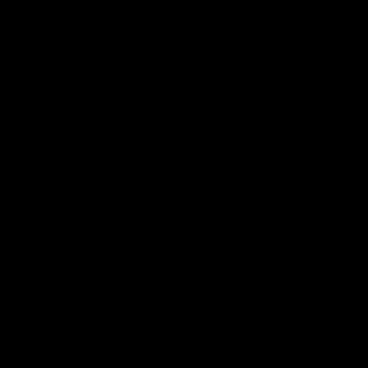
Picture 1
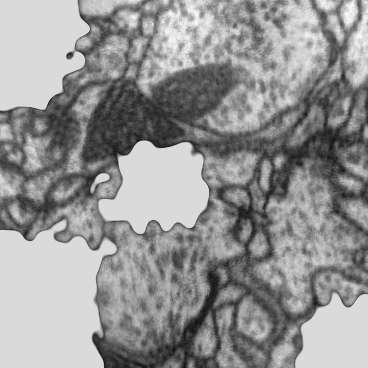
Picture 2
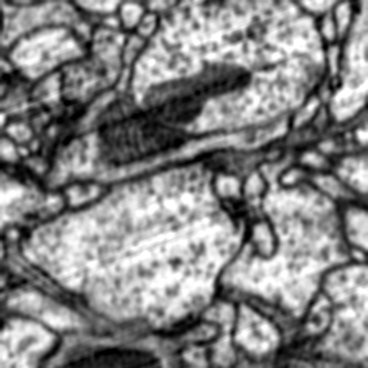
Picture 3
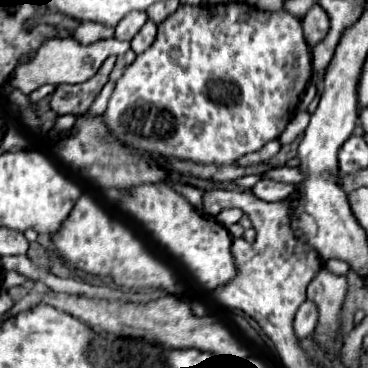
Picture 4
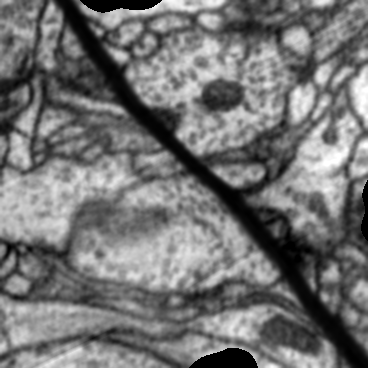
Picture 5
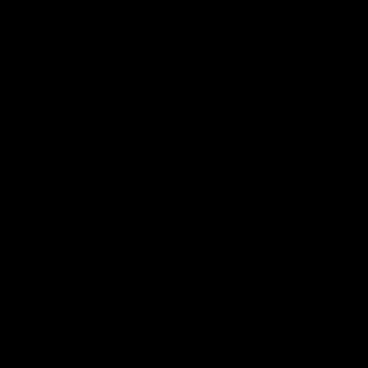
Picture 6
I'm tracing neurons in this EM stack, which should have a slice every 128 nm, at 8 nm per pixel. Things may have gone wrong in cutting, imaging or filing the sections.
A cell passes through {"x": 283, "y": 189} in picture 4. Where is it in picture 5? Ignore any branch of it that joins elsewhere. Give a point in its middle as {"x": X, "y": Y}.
{"x": 247, "y": 175}

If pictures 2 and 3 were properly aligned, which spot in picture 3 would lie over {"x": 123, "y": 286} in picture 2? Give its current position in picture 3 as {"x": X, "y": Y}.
{"x": 115, "y": 286}

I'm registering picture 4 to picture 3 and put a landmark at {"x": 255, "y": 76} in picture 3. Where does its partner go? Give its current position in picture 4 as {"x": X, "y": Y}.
{"x": 240, "y": 90}

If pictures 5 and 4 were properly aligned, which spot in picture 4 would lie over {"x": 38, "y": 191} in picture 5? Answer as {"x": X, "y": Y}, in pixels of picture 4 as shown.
{"x": 51, "y": 180}

